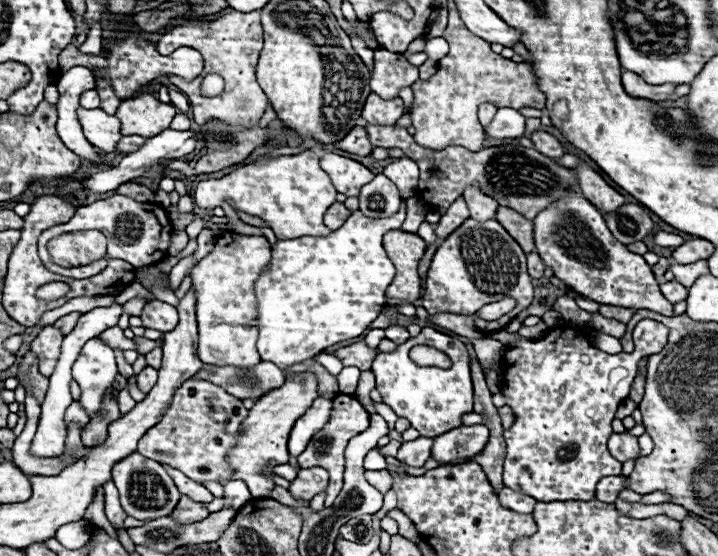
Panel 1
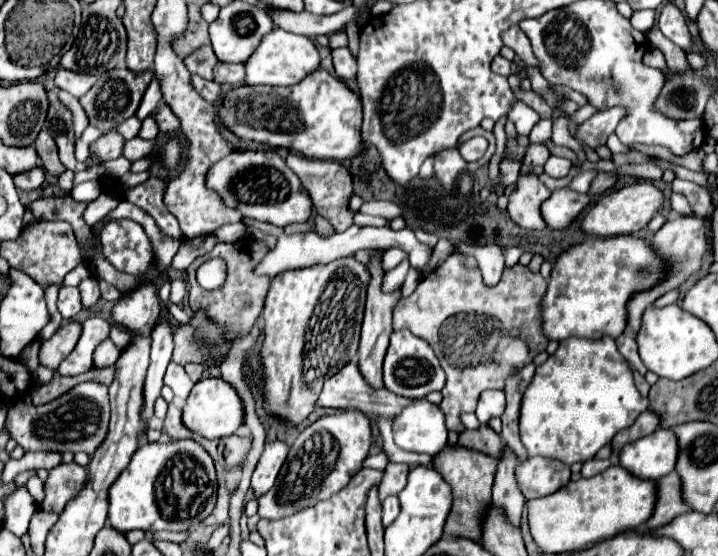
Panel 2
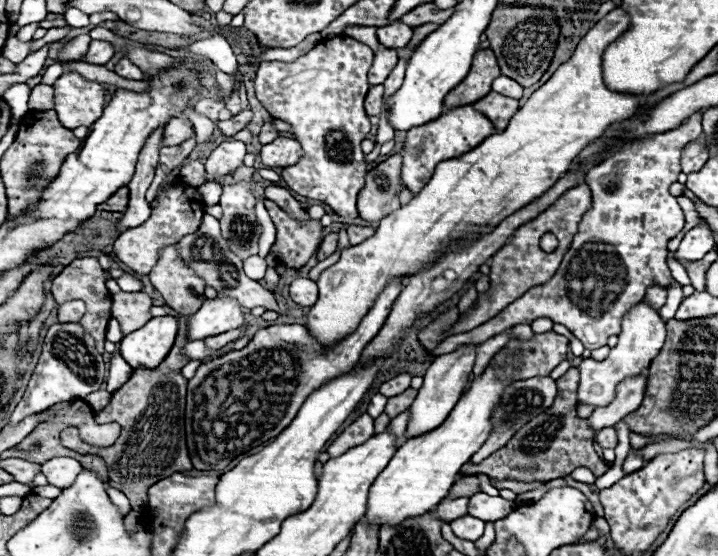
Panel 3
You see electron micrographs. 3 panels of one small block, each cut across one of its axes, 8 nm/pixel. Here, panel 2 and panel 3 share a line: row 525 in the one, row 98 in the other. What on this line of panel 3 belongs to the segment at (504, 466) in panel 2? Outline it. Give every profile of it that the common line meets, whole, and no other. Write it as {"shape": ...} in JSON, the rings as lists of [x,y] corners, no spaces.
{"shape":[[[500,76],[500,78],[496,78],[496,80],[494,80],[492,90],[494,90],[494,92],[498,92],[498,94],[504,94],[504,96],[508,96],[508,98],[520,100],[520,98],[522,98],[522,90],[524,90],[524,88],[522,88],[516,80],[506,78],[506,76]]]}

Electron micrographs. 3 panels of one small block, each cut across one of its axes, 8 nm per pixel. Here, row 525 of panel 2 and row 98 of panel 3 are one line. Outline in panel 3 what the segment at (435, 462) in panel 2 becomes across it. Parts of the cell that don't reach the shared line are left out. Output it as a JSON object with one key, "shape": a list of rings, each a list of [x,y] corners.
{"shape":[[[478,50],[468,76],[446,96],[444,108],[452,110],[458,106],[474,104],[482,100],[492,86],[492,80],[500,76],[500,68],[492,50]]]}

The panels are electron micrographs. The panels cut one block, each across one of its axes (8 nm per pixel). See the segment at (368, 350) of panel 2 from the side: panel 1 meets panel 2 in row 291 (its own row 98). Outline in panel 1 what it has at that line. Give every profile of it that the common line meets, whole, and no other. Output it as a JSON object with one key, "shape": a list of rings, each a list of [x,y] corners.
{"shape":[[[374,92],[368,96],[362,118],[368,124],[380,124],[380,126],[392,126],[398,122],[398,118],[404,114],[404,104],[400,98],[396,100],[380,100]]]}

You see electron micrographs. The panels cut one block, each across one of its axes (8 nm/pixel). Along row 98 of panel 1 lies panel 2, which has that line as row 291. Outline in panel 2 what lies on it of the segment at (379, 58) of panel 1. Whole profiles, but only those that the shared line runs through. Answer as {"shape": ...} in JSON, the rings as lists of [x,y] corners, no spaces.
{"shape":[[[404,260],[404,262],[400,262],[396,268],[388,270],[386,276],[384,276],[382,288],[384,288],[386,292],[392,292],[392,290],[400,288],[402,282],[404,282],[404,278],[406,278],[406,274],[408,274],[408,268],[410,268],[410,264],[408,264],[408,260]]]}

